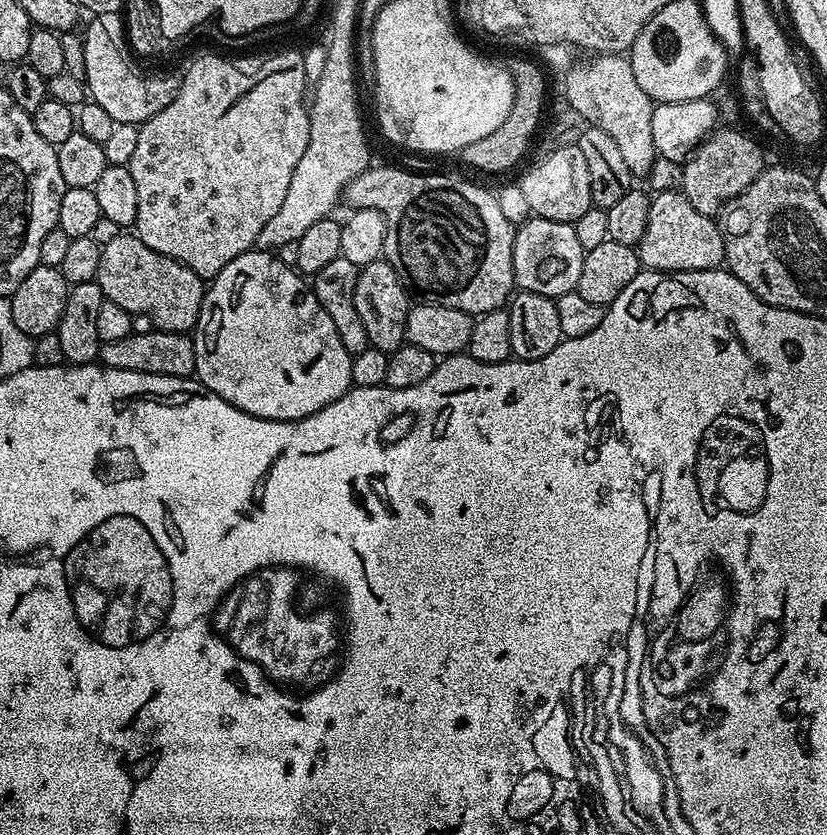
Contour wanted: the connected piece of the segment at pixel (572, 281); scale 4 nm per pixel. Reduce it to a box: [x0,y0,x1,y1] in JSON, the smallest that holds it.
[512,216,585,298]

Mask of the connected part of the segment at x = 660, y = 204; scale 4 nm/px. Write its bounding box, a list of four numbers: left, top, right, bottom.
[638,190,724,272]

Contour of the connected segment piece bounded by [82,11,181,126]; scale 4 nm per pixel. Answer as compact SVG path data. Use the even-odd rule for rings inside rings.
M119 11L100 12L82 32L84 72L82 79L86 85L87 95L91 103L102 106L106 114L115 124L146 123L158 110L166 110L170 102L174 102L174 94L178 94L181 77L172 72L164 72L161 76L151 76L139 68L137 57L128 44L125 36L125 17Z

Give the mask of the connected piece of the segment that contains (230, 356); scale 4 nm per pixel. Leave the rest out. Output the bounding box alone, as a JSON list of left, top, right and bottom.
[192,250,353,420]

